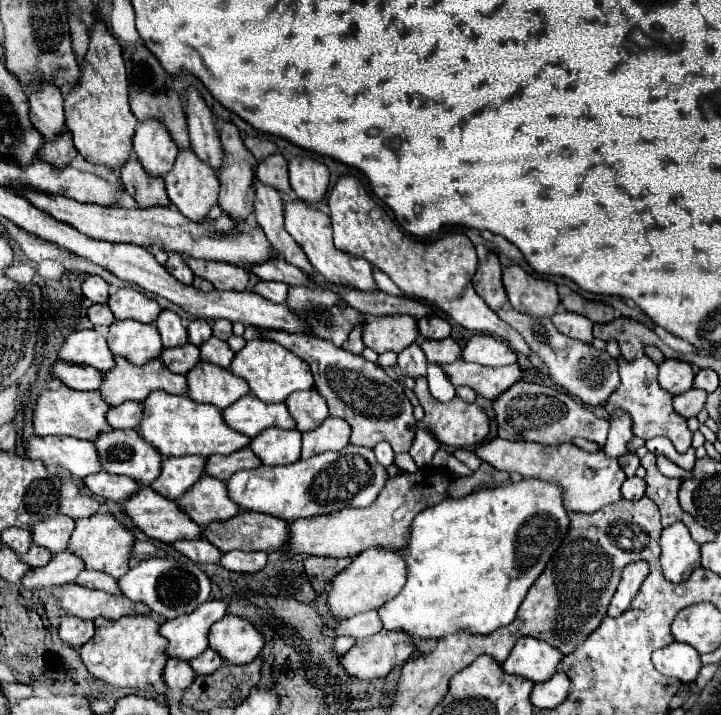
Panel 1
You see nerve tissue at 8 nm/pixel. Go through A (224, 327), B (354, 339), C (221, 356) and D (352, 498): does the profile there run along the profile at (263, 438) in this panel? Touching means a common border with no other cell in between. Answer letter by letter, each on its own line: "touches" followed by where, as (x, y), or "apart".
A: apart
B: apart
C: apart
D: touches (281, 464)

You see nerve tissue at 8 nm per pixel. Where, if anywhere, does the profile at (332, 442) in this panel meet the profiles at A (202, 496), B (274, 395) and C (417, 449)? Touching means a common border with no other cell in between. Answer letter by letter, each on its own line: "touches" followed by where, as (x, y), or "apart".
A: apart
B: apart
C: apart

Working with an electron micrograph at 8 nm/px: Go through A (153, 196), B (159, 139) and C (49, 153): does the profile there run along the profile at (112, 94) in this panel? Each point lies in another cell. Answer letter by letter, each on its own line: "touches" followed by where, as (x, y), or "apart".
A: touches (126, 161)
B: touches (132, 138)
C: touches (71, 137)

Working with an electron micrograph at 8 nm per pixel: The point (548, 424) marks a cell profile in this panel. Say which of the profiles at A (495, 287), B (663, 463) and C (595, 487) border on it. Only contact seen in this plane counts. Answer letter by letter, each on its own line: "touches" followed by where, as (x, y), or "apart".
A: apart
B: apart
C: touches (535, 441)

